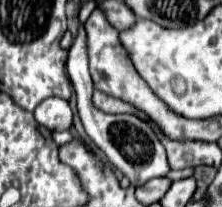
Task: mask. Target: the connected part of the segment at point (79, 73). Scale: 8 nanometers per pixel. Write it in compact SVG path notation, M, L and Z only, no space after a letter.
M79 26L79 36L69 52L67 70L71 76L73 88L77 92L77 110L79 110L79 118L83 122L83 128L85 128L87 136L93 140L93 144L103 152L105 160L111 162L117 170L121 170L131 180L133 186L143 186L151 178L165 176L169 172L165 148L163 148L161 140L157 138L157 134L143 120L129 116L129 114L107 114L107 112L93 106L93 102L91 102L93 82L91 82L91 74L89 74L89 66L87 66L85 28L83 26Z

